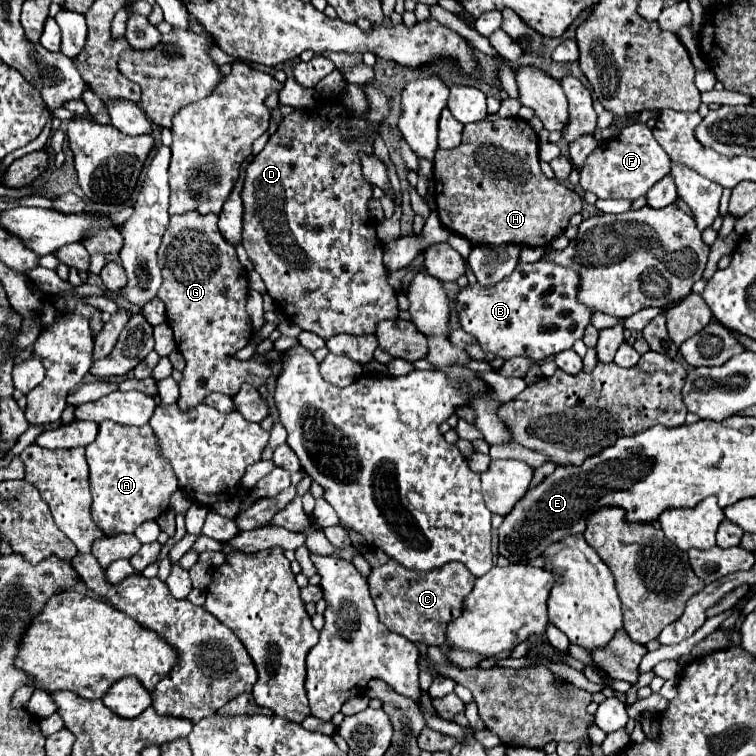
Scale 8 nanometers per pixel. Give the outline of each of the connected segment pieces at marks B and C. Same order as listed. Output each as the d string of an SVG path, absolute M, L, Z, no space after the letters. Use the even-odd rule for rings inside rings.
M550 261L520 265L514 273L492 287L468 285L458 295L458 317L462 329L472 333L486 353L510 359L528 355L536 363L544 357L570 349L582 337L590 323L592 309L576 299L578 275L570 267L560 267Z
M388 561L382 567L374 567L368 579L370 595L380 613L380 621L394 633L404 635L408 641L424 645L446 645L444 629L446 625L460 615L462 601L466 593L472 591L476 577L468 573L466 565L456 561L434 569L430 573L416 573L404 569L394 561Z

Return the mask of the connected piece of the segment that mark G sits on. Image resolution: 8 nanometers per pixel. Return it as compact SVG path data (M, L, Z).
M218 213L172 215L158 249L158 265L164 283L158 299L166 305L168 325L174 331L178 351L186 359L180 381L180 409L190 409L212 391L236 395L242 383L260 387L270 375L270 367L254 359L236 361L232 355L252 339L252 323L246 313L248 275L240 265L234 247L224 241L218 229Z

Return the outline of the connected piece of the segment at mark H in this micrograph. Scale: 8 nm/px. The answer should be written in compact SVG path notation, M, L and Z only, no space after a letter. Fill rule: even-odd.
M510 117L510 119L498 119L498 121L478 121L472 125L464 125L464 133L462 133L462 143L456 149L438 149L436 157L434 157L434 183L436 183L436 211L438 217L442 221L442 225L462 237L466 237L472 245L506 245L506 243L514 243L514 245L528 245L528 247L546 247L554 237L562 235L564 229L568 227L568 221L574 213L582 213L582 203L584 199L564 187L562 183L558 183L556 179L548 179L538 165L538 135L536 131L528 125L528 121L520 119L520 117Z

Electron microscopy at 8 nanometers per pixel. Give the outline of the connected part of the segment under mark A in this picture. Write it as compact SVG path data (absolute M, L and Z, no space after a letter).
M102 421L98 437L86 445L86 461L90 465L92 487L92 521L104 535L134 533L144 523L158 519L166 509L170 495L178 489L176 475L168 461L158 455L156 437L150 425L120 425L116 421Z

